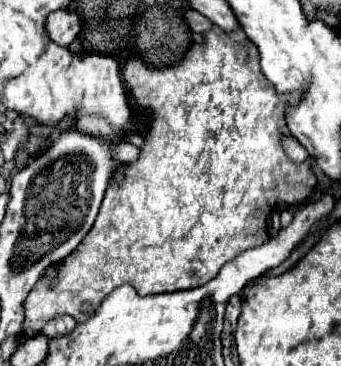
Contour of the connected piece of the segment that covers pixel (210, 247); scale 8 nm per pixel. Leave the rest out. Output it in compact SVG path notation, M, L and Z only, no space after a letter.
M216 26L210 28L204 32L204 40L192 44L184 58L170 68L150 68L144 60L130 56L122 66L122 80L130 102L148 116L140 156L136 162L126 164L122 182L108 186L98 218L82 244L62 260L54 278L40 278L28 292L22 322L24 338L38 334L40 328L58 314L68 314L76 322L88 320L100 300L120 284L134 286L142 296L204 286L234 256L268 240L266 222L272 214L272 204L302 204L318 184L310 162L296 164L282 148L282 138L292 136L286 126L286 108L296 106L302 94L276 92L274 84L270 84L260 70L258 48L240 28L232 32Z

